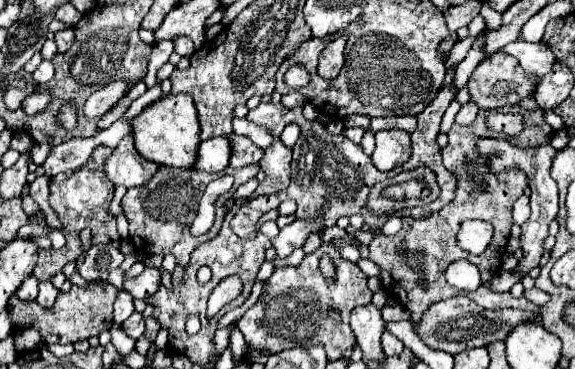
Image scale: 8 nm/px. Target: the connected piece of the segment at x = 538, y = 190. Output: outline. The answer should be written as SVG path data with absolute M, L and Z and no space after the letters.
M481 137L477 139L477 153L487 159L487 171L489 173L503 173L507 169L521 169L527 173L529 187L531 187L531 217L521 225L521 249L523 249L523 259L513 267L511 273L525 277L533 267L539 265L539 259L543 255L543 239L549 235L549 223L555 219L559 211L559 193L557 193L557 183L551 179L549 169L553 155L557 153L551 145L541 145L533 149L521 149L515 147L509 139L493 139L493 137Z

